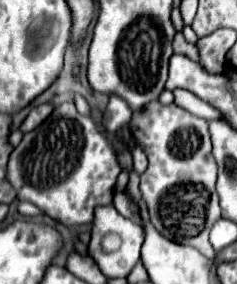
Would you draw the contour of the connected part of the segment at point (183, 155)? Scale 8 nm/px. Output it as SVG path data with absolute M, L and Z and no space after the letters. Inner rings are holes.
M150 102L142 110L134 112L130 126L134 126L134 136L148 158L148 168L140 176L140 194L150 210L150 222L154 222L154 228L164 238L170 238L178 244L194 246L208 260L214 260L214 248L208 242L208 232L210 232L212 224L220 218L220 206L218 206L218 194L214 188L218 166L212 156L208 122L198 116L192 116L188 110L184 110L176 104L164 106L160 102Z

